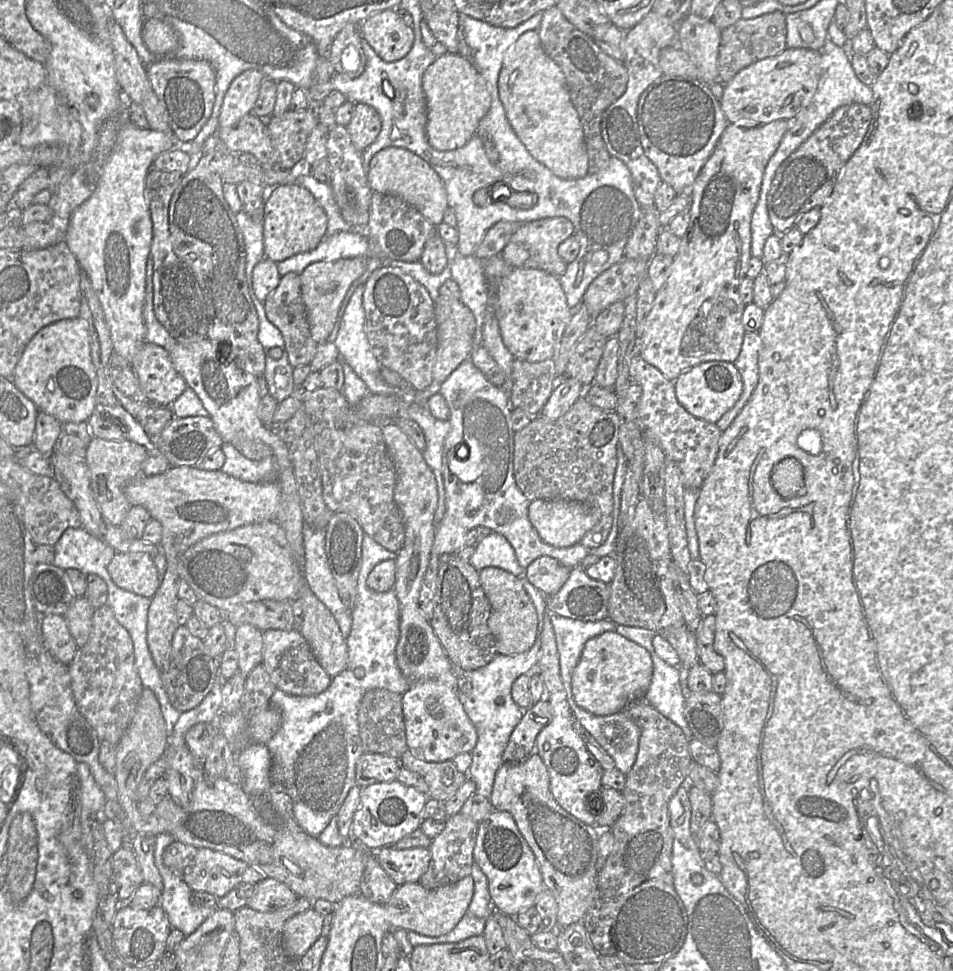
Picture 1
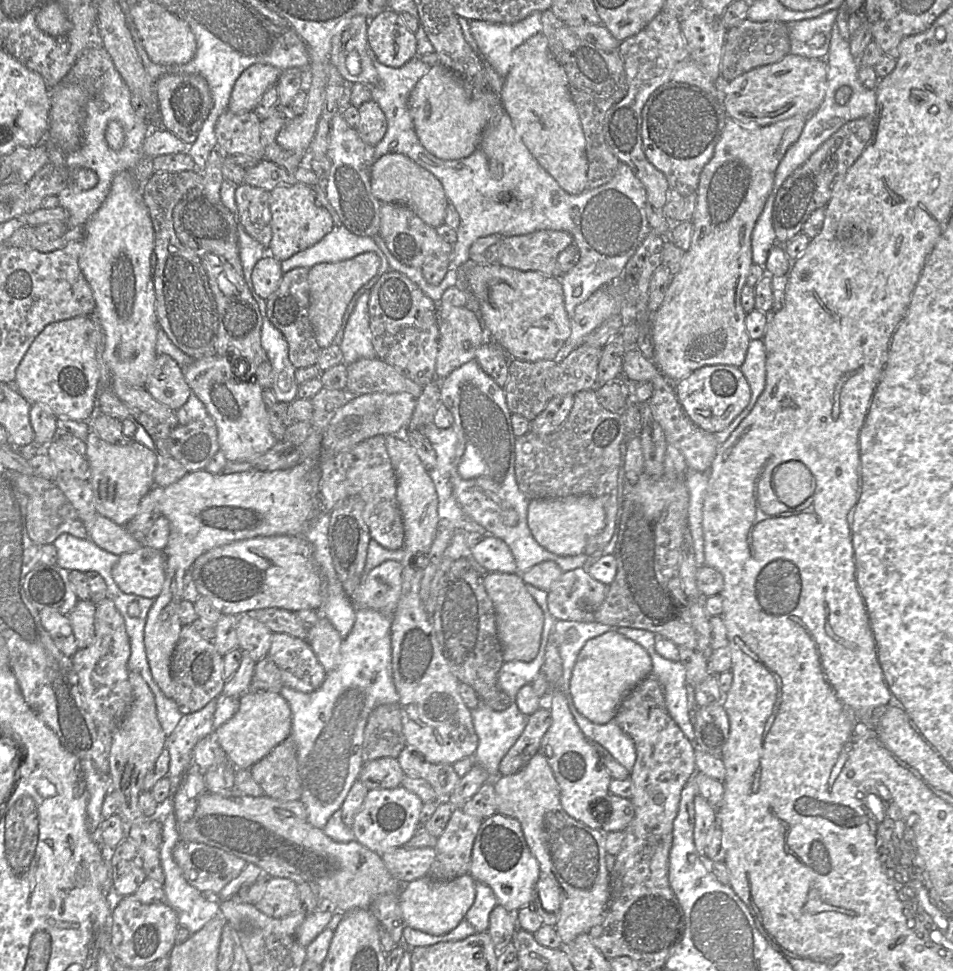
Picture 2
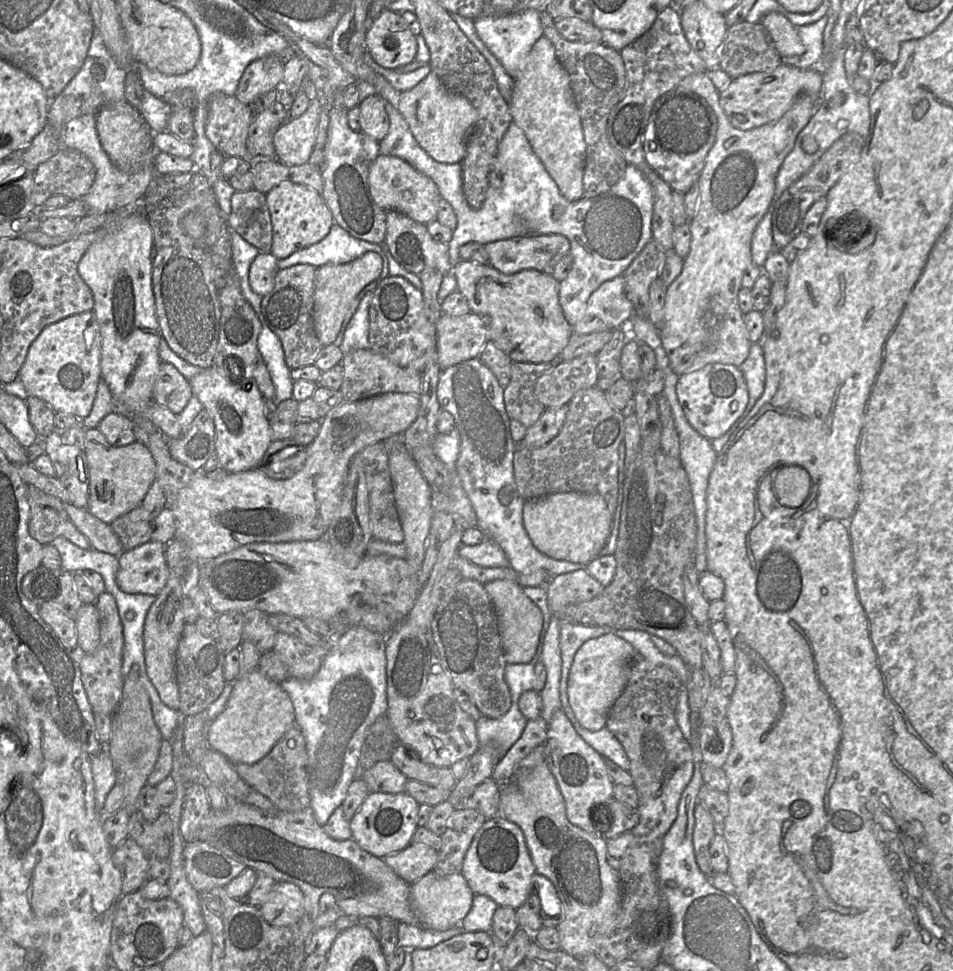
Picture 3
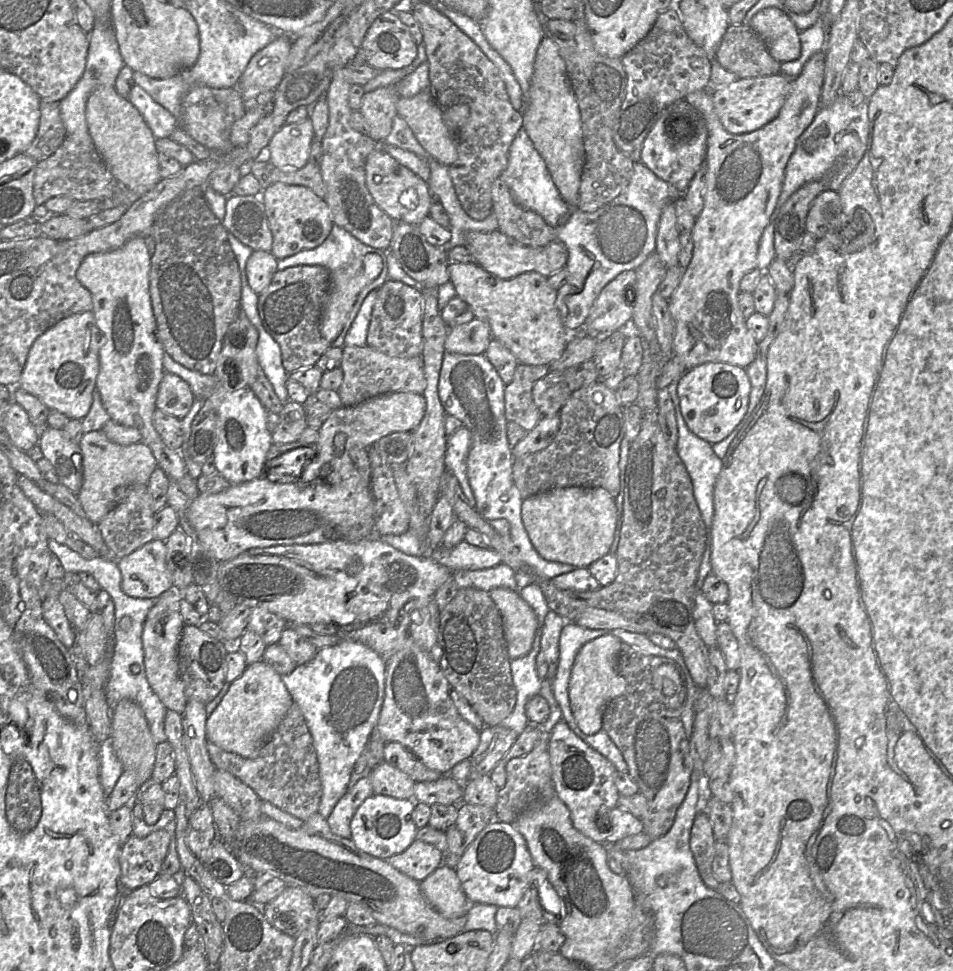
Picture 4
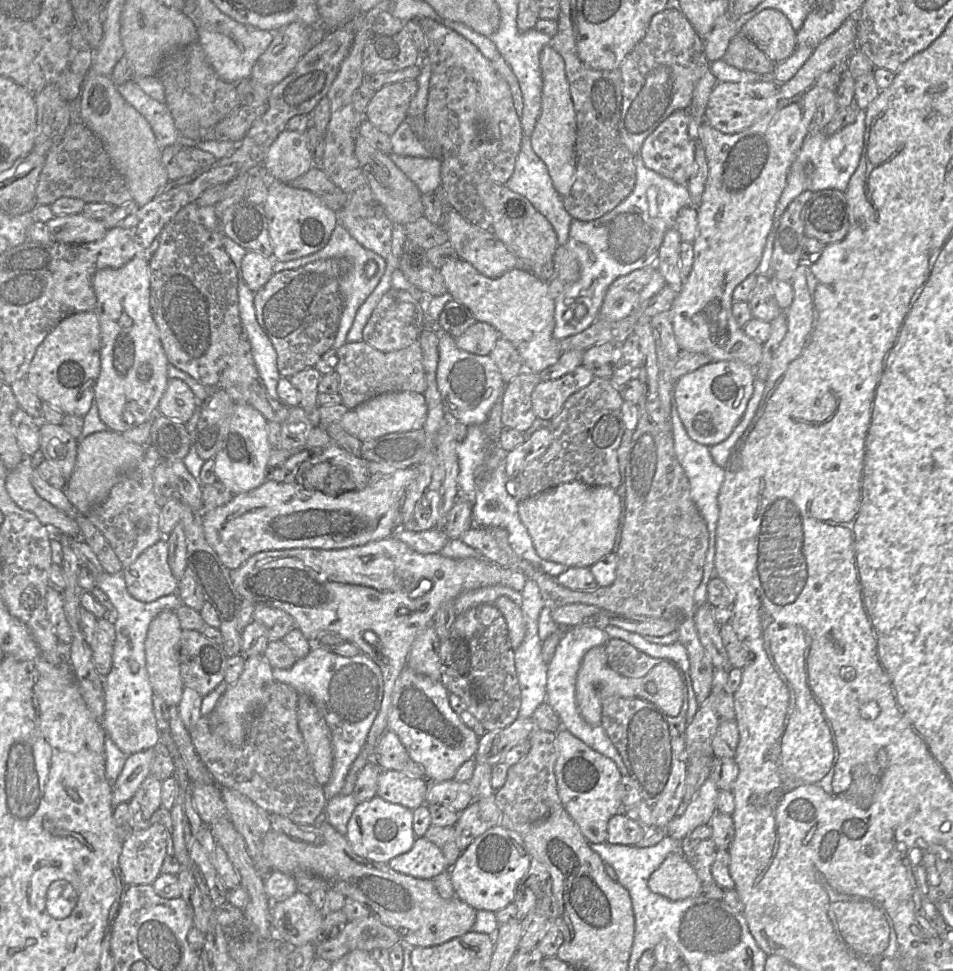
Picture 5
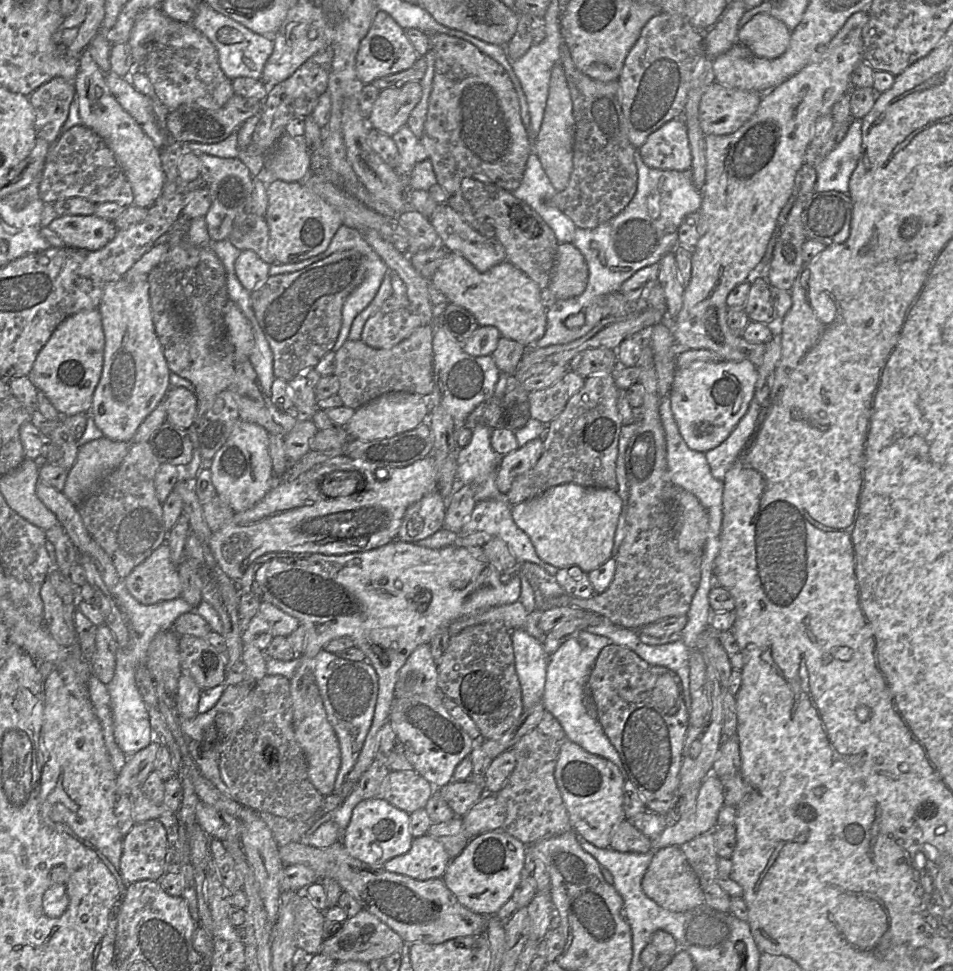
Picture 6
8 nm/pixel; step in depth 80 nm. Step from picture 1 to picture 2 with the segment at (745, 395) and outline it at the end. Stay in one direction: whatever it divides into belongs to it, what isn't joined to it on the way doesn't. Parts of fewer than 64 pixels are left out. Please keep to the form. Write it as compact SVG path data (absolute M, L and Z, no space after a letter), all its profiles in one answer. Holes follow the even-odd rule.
M750 339L745 360L739 367L751 390L746 408L722 431L714 433L719 444L726 441L733 430L749 414L766 385L766 351L762 339Z

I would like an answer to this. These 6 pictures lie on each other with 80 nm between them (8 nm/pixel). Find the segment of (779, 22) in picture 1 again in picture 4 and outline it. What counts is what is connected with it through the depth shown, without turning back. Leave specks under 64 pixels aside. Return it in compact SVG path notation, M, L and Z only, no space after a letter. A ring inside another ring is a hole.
M749 24L729 25L715 60L739 79L780 73L781 63L770 55L763 39Z

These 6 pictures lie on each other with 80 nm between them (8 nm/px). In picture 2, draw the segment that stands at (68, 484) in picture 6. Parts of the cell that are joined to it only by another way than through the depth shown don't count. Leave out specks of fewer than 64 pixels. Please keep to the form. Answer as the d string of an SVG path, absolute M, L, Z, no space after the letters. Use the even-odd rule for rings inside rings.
M90 431L86 438L86 459L91 469L91 486L96 512L125 526L137 513L140 501L155 486L156 457L141 443L114 445L102 440Z

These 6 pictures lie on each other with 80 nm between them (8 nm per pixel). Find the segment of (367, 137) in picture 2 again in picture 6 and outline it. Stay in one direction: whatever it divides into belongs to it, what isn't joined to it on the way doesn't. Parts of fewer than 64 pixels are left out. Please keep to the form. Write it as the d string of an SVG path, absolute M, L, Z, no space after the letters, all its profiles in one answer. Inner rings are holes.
M409 81L380 90L367 116L369 127L392 136L407 120L422 95L420 81Z

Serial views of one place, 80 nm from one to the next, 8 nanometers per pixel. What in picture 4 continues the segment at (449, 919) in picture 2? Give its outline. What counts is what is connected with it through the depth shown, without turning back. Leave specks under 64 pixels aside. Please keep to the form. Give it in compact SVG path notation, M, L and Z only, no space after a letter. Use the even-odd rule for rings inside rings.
M444 864L420 881L420 889L427 901L445 918L466 915L471 904L455 869Z

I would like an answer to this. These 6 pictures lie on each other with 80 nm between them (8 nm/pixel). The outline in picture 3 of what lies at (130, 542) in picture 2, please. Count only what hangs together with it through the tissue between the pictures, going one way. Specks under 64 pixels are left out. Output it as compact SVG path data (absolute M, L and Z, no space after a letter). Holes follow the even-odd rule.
M71 503L64 504L64 507L75 527L89 540L91 548L115 556L124 552L110 524L93 516L87 508L77 508Z

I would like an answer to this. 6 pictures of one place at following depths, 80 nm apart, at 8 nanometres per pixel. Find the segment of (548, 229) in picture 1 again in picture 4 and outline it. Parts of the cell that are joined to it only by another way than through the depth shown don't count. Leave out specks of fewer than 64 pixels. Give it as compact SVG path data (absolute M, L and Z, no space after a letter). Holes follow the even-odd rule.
M498 230L492 232L467 232L464 246L474 257L475 263L501 279L509 279L530 271L548 277L564 268L568 258L566 246L557 238L543 247L535 248L522 245Z

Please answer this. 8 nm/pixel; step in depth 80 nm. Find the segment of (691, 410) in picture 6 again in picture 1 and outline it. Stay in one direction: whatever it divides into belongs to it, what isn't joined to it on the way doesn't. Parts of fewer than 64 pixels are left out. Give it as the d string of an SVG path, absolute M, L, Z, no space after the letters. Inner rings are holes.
M707 361L682 372L674 381L678 402L696 418L716 423L739 399L743 382L733 362Z

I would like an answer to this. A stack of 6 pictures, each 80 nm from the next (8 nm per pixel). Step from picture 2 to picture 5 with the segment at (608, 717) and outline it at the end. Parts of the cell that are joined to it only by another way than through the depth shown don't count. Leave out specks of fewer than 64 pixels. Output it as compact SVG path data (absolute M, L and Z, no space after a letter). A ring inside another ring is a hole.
M595 646L584 655L576 681L576 702L581 717L590 725L601 725L602 706L600 696L619 696L622 698L640 698L647 700L646 676L641 679L624 677L615 672L608 664L605 646Z

